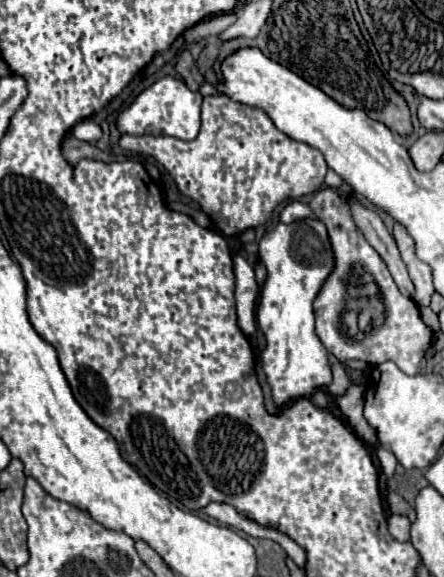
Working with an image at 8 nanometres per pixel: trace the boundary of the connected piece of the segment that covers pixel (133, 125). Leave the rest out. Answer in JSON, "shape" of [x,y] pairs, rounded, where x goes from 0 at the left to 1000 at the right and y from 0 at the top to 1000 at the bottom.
{"shape":[[[374,132],[329,153],[293,187],[284,187],[266,208],[261,218],[275,232],[342,232],[342,236],[392,236],[405,243],[437,243],[450,229],[450,184],[455,184],[455,163],[432,159],[410,139],[396,139],[387,132]]]}

